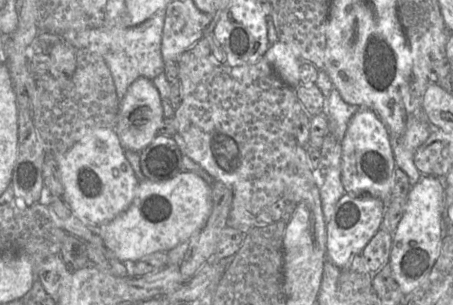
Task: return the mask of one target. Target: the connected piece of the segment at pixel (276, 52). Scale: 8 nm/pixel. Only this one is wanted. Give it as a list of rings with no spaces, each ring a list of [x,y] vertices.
[[[281,40],[271,44],[264,56],[277,75],[287,85],[295,88],[300,82],[300,65],[302,60],[288,43]]]

